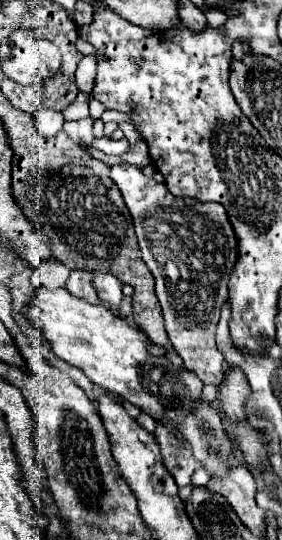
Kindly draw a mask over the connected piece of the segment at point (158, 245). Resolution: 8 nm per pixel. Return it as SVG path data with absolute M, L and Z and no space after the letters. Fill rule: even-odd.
M115 164L111 178L123 194L133 216L135 234L143 260L155 276L155 292L163 308L165 330L183 358L185 368L195 372L203 384L219 386L223 380L223 354L217 350L215 330L221 308L227 302L227 284L239 258L237 234L227 212L217 202L195 202L195 198L177 198L153 176L145 176L139 166Z

